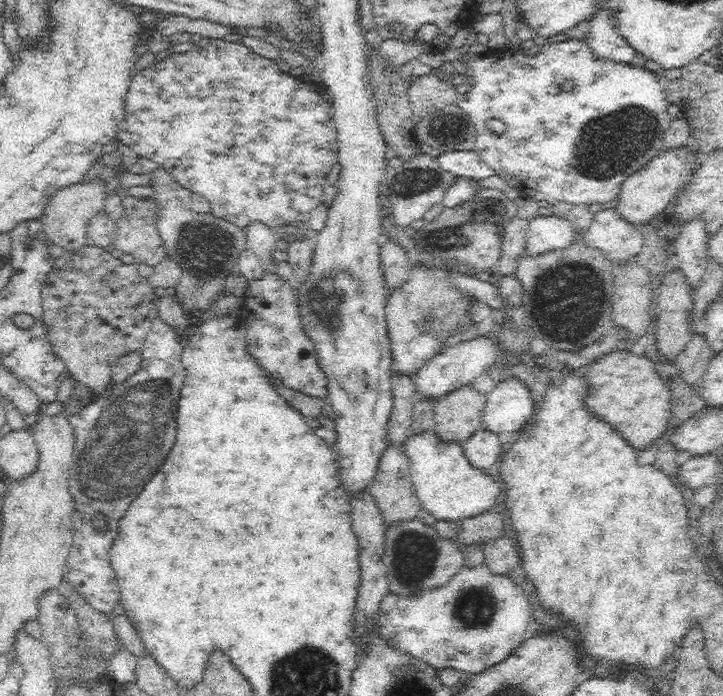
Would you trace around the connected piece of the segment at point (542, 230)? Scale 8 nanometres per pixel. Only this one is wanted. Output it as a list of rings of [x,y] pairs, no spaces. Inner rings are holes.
[[[538,214],[536,218],[530,218],[528,222],[526,254],[564,248],[578,235],[579,232],[568,218],[554,214],[550,216]]]

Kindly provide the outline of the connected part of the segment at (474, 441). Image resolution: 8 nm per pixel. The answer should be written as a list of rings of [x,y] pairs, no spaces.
[[[485,427],[475,430],[462,443],[470,463],[481,469],[499,463],[506,448],[505,436]]]

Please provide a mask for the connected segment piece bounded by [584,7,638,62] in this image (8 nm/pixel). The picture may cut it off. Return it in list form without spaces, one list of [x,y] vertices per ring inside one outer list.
[[[599,7],[589,23],[589,32],[584,39],[598,53],[598,57],[634,62],[638,56],[636,47],[620,34],[616,20],[618,15],[612,7]]]

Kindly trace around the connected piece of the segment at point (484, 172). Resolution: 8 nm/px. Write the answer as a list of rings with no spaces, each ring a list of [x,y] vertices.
[[[455,150],[442,153],[438,160],[444,169],[461,176],[462,180],[477,182],[490,174],[490,168],[474,150]]]

